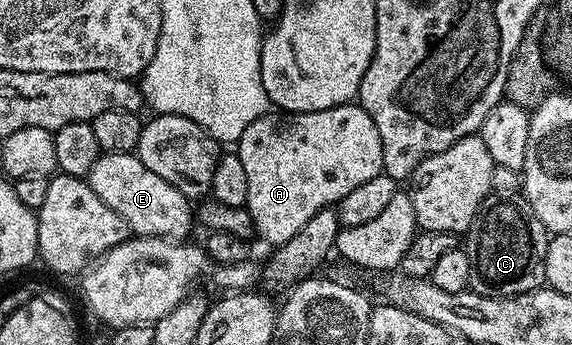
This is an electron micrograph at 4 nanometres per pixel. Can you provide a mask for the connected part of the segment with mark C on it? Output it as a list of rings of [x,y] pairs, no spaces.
[[[522,196],[492,197],[480,210],[467,240],[465,249],[471,258],[470,289],[476,294],[484,294],[490,298],[511,298],[514,294],[524,294],[530,290],[540,289],[544,285],[549,232],[543,227],[526,198]]]

